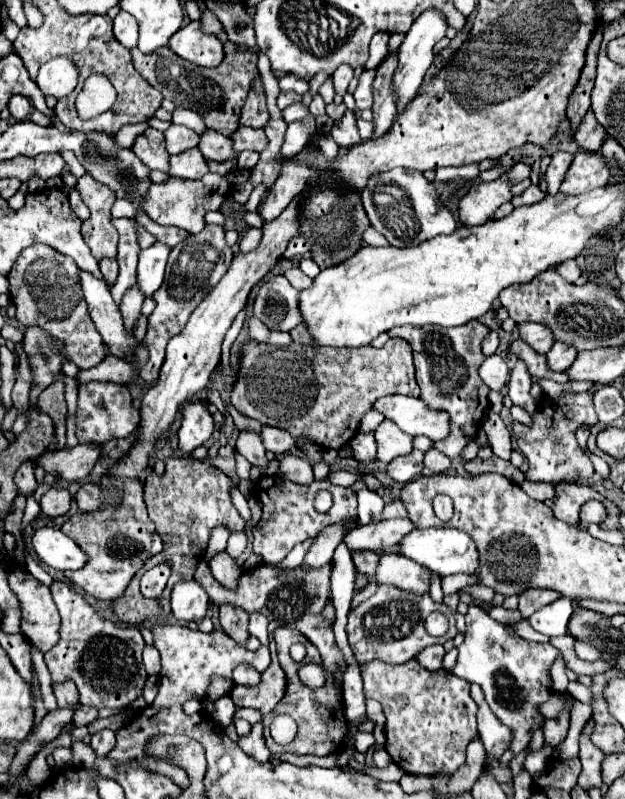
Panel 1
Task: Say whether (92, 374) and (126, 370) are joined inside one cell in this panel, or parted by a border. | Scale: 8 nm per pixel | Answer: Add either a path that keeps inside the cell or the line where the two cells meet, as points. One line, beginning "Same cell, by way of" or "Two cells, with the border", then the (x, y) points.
Same cell, by way of (109, 369)

